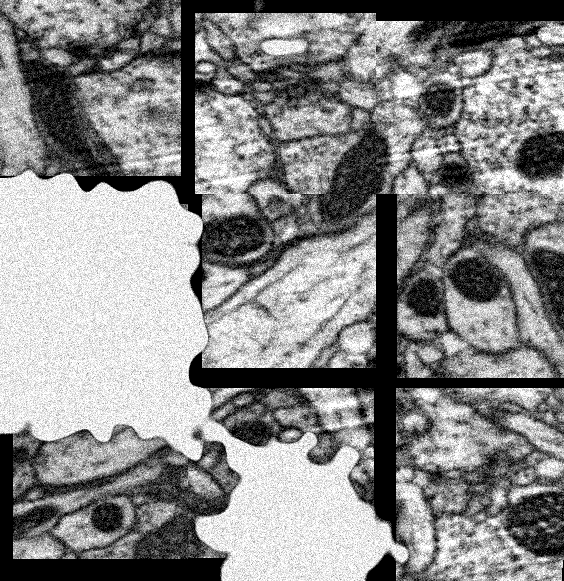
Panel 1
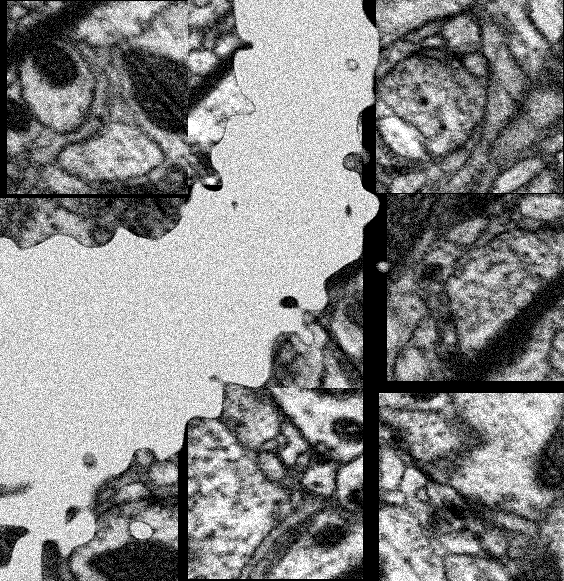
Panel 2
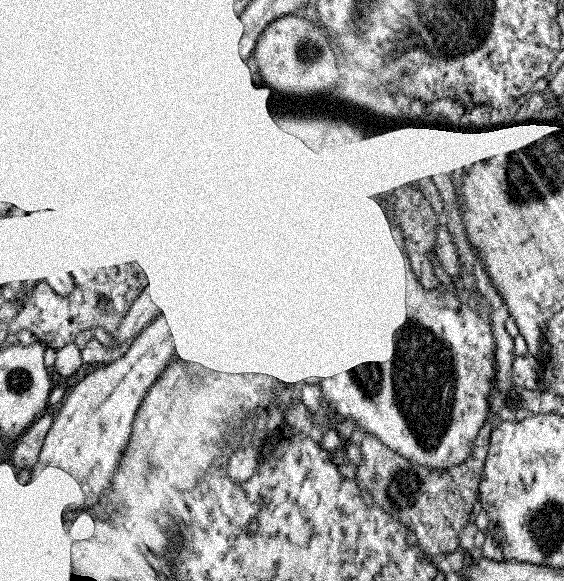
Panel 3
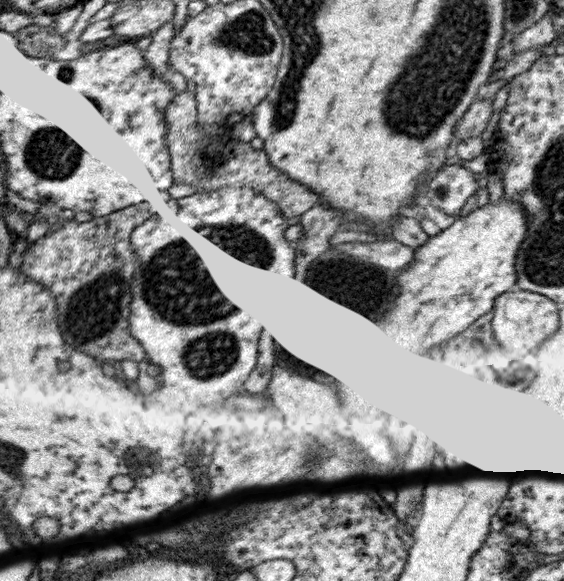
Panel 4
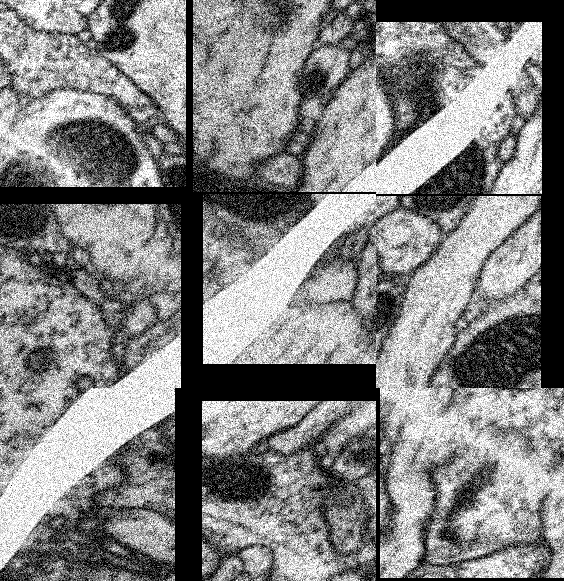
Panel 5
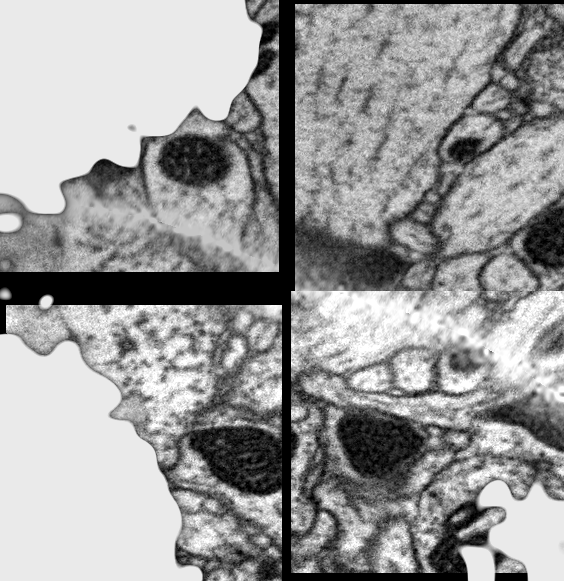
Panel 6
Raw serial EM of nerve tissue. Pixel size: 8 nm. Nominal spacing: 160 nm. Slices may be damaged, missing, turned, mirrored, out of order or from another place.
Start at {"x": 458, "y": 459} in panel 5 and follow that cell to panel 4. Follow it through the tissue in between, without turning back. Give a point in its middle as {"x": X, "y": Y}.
{"x": 502, "y": 563}

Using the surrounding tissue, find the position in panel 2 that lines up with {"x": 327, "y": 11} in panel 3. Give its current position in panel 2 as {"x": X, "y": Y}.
{"x": 101, "y": 45}

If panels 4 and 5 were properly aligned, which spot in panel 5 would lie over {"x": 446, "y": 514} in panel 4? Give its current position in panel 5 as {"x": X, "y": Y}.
{"x": 414, "y": 459}

